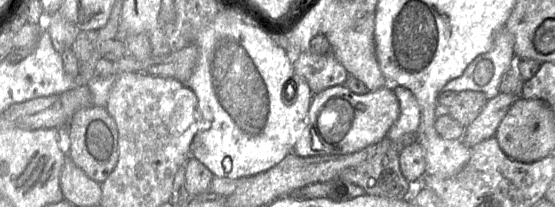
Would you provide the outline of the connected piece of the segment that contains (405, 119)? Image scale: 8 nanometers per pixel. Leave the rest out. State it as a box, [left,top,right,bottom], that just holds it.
[387,86,420,142]

